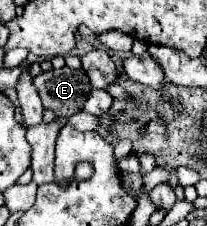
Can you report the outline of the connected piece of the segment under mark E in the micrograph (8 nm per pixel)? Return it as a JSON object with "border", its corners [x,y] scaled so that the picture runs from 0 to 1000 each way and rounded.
{"border":[[[304,292],[295,310],[237,310],[169,336],[169,381],[188,398],[188,425],[208,442],[208,478],[246,478],[266,513],[353,513],[382,496],[440,407],[440,363],[401,310],[353,310],[333,292]]]}

